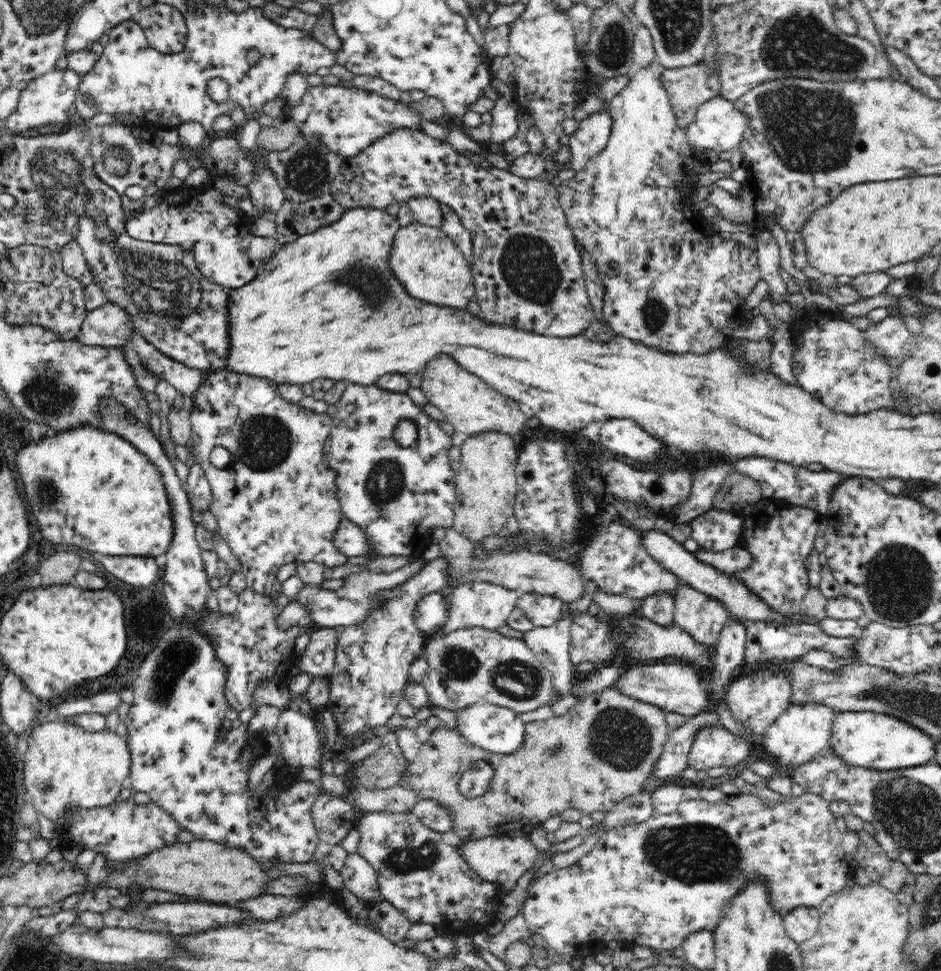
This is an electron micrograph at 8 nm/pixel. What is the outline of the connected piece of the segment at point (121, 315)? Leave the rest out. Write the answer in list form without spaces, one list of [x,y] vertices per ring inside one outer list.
[[[110,301],[87,312],[78,342],[87,346],[130,346],[137,334],[134,317]]]

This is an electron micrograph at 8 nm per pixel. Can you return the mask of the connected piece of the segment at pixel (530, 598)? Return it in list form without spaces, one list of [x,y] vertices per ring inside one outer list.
[[[520,593],[517,608],[524,612],[534,626],[545,627],[552,626],[563,618],[564,603],[555,596]]]

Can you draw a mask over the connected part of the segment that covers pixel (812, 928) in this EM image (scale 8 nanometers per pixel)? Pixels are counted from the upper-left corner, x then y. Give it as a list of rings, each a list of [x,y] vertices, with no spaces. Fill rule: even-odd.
[[[800,906],[785,914],[782,919],[786,934],[799,945],[814,936],[819,926],[819,910]]]

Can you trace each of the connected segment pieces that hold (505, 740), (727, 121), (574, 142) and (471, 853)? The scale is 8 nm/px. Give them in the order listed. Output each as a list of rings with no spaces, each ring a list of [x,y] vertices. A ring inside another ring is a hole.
[[[476,704],[457,712],[458,730],[467,739],[468,744],[489,750],[496,754],[514,754],[522,748],[526,736],[525,723],[517,712],[503,706]]]
[[[720,96],[698,108],[696,118],[685,134],[688,143],[699,149],[732,152],[739,148],[749,124],[748,115],[736,108],[736,103]]]
[[[607,108],[579,122],[578,130],[568,138],[570,170],[575,173],[584,170],[588,161],[606,146],[610,127],[611,118]]]
[[[517,833],[512,836],[500,837],[490,835],[487,838],[473,841],[472,843],[462,844],[461,854],[468,864],[474,869],[482,880],[494,884],[502,884],[502,890],[508,891],[530,872],[530,868],[539,865],[540,855],[538,851],[526,838],[526,836]]]

